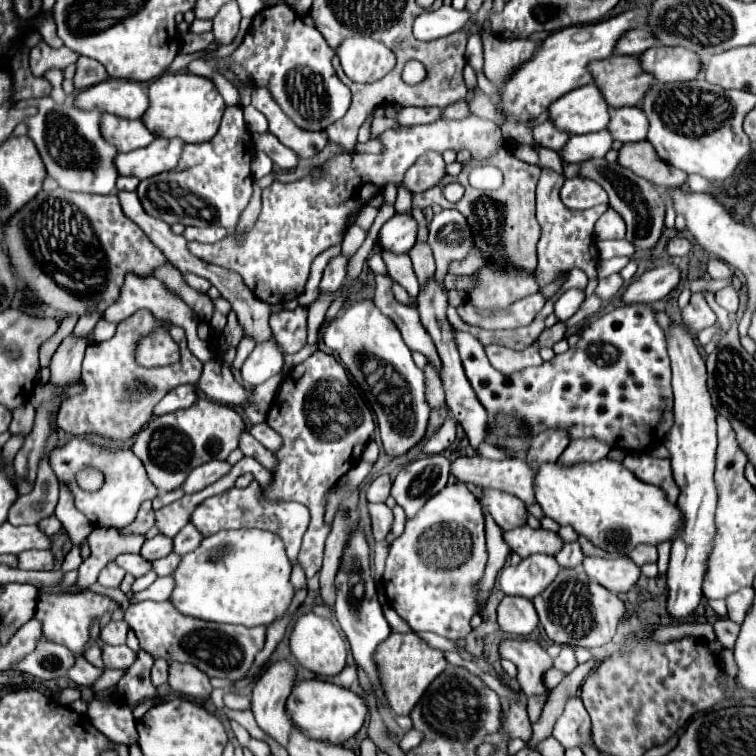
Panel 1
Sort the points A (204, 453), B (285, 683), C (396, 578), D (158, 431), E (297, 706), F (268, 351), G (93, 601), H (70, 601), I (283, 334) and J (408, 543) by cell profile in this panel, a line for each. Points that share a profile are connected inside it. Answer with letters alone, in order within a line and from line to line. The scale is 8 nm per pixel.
A D
B
C J
E
F
G H
I

